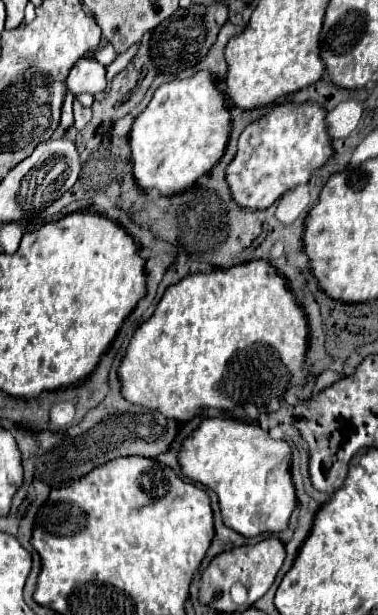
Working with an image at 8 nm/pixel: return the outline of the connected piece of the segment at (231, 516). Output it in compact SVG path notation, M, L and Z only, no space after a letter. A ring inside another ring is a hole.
M207 418L183 442L179 462L187 478L201 482L219 496L225 524L245 538L255 538L267 532L283 532L289 524L291 512L297 508L297 494L291 478L291 448L285 440L271 440L259 426L235 418Z

